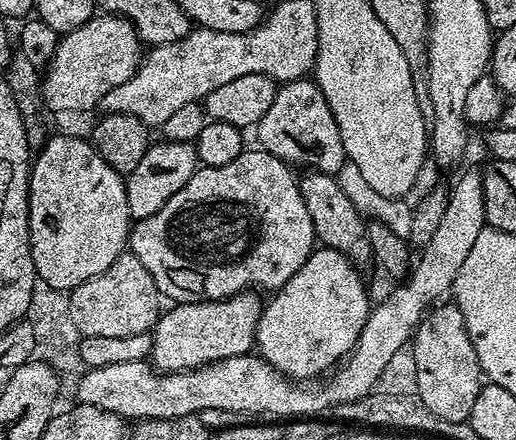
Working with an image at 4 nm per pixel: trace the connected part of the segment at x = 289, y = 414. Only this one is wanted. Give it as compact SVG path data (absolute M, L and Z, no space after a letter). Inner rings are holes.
M482 171L467 172L455 185L450 185L445 214L441 217L441 223L437 226L437 231L433 233L433 238L429 238L429 242L422 245L420 252L423 253L420 256L418 253L405 282L396 283L395 289L376 308L374 305L368 311L365 326L361 330L357 342L352 346L351 353L345 357L345 363L336 367L322 382L289 380L258 354L225 358L212 364L202 364L199 368L186 368L183 372L160 372L147 360L138 360L137 362L117 362L114 366L86 369L82 373L84 375L83 381L79 384L78 403L101 406L101 410L109 410L113 414L123 417L127 422L176 420L182 416L200 414L205 410L241 411L246 418L274 418L276 421L286 422L296 418L315 418L320 414L330 413L338 404L357 402L358 399L376 389L382 371L392 367L396 363L395 355L402 348L404 351L410 345L415 330L419 327L419 321L423 319L428 308L440 298L446 297L443 296L446 292L448 295L454 289L457 270L461 270L465 257L469 254L469 250L473 250L473 242L477 242L477 234L481 234L486 222Z

